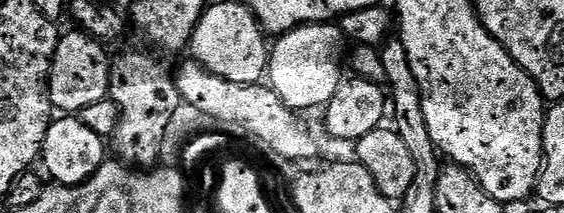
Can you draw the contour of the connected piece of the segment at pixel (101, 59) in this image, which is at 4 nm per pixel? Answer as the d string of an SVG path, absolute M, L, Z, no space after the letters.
M73 30L61 37L50 67L50 103L62 114L80 114L84 106L107 99L110 90L111 57L101 43L81 30Z

